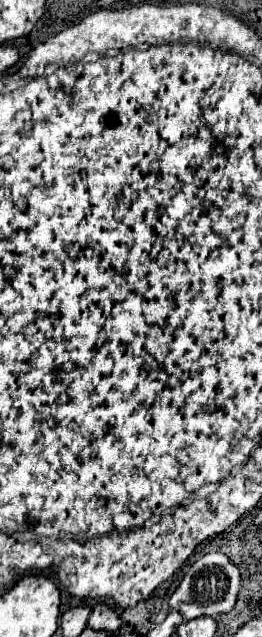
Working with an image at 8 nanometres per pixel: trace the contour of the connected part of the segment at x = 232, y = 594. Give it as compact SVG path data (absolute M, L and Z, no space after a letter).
M208 552L188 568L180 586L170 596L168 604L170 604L170 610L180 612L184 620L194 620L198 616L218 618L222 614L228 614L236 606L240 584L242 584L242 578L240 578L238 566L234 566L232 560L222 552Z

